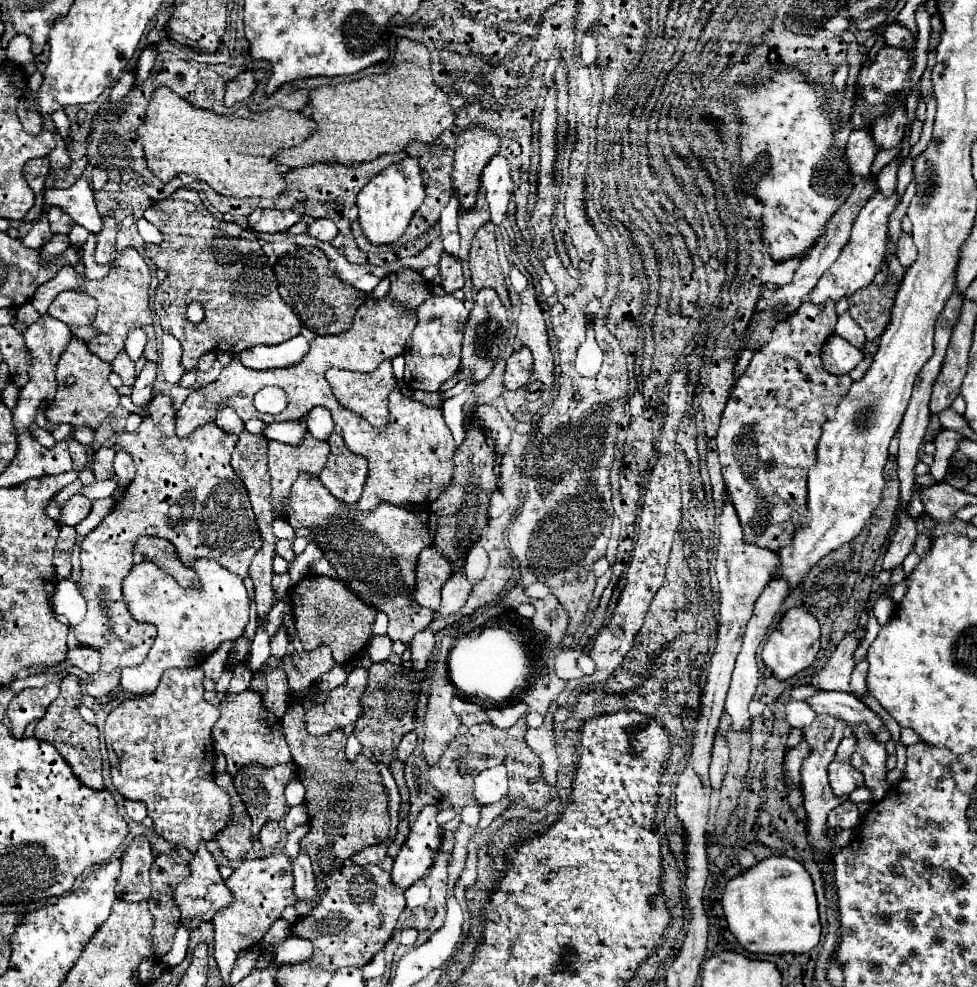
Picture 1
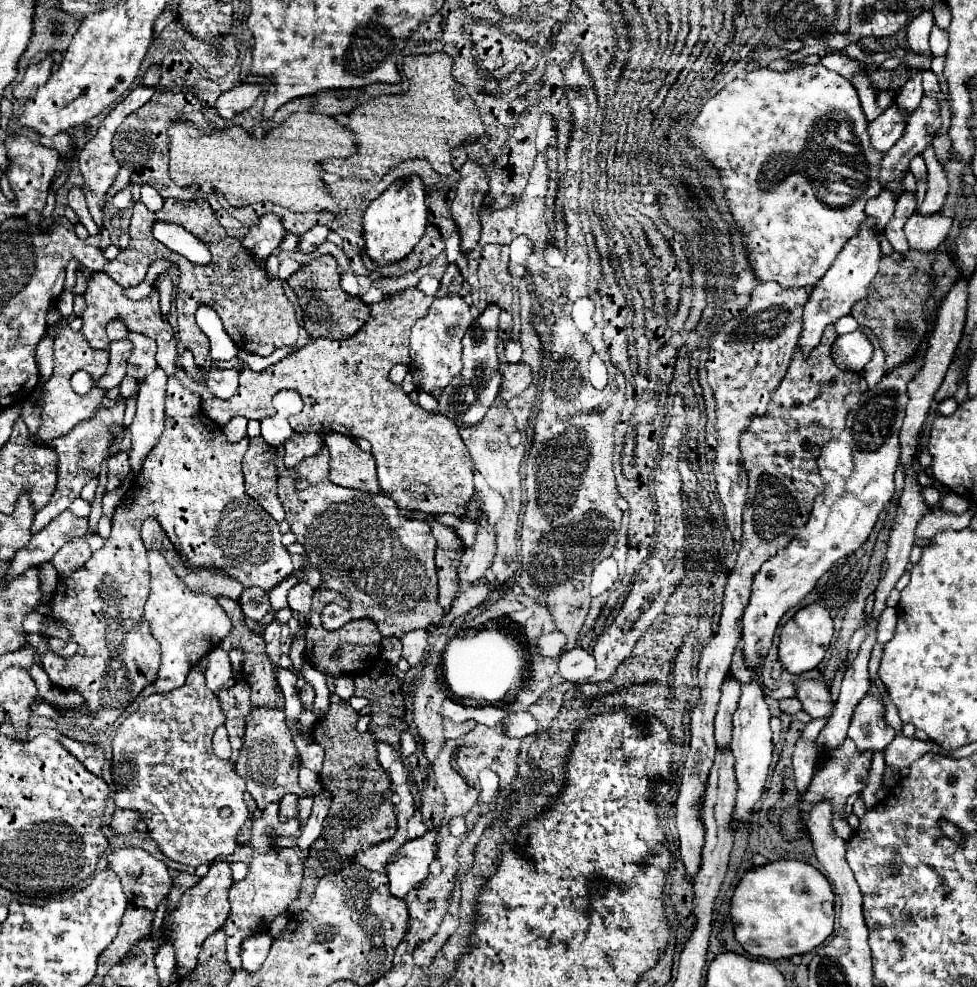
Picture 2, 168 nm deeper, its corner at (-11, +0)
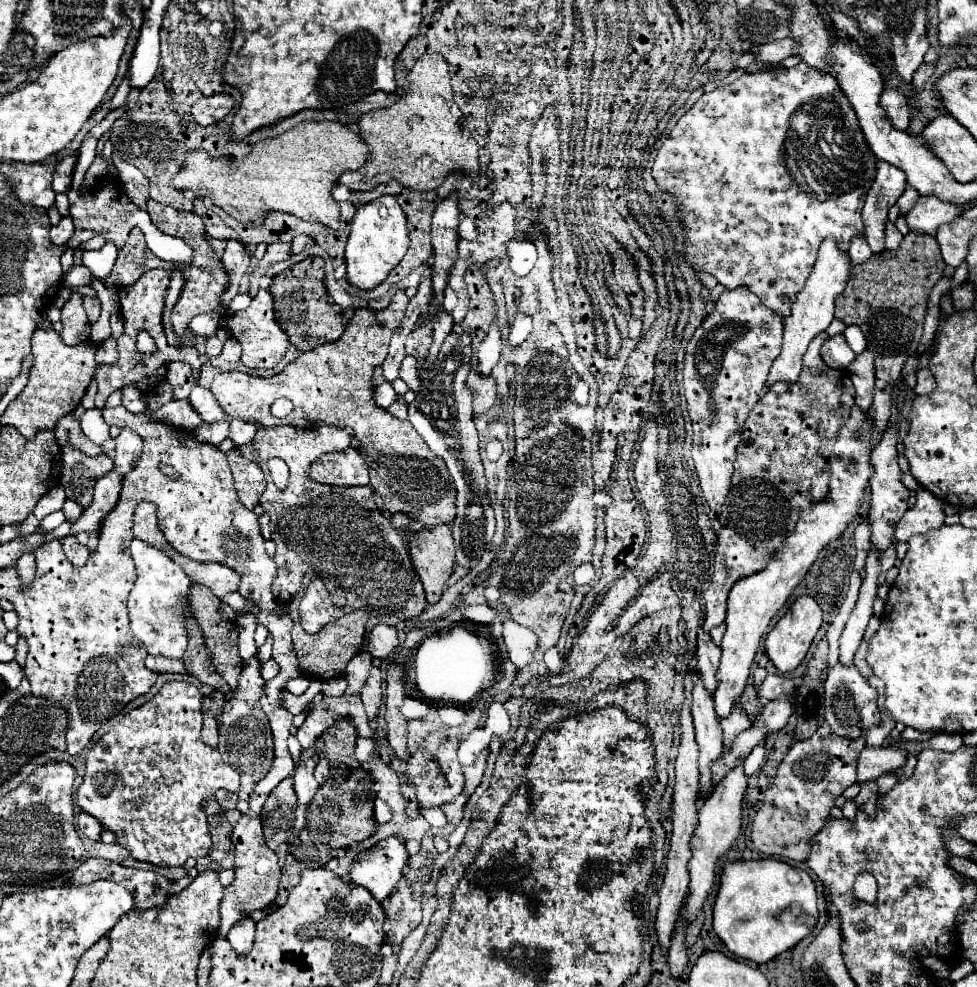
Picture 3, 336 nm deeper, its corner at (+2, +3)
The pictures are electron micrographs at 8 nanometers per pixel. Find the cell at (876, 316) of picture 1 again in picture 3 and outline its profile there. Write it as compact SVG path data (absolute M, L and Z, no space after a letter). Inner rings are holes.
M909 232L897 250L873 254L853 268L853 278L837 298L835 318L847 326L855 324L867 338L867 350L875 356L875 400L873 416L877 416L877 440L891 416L891 390L901 376L905 360L917 350L923 336L927 300L933 286L945 276L945 262L933 236L913 236Z

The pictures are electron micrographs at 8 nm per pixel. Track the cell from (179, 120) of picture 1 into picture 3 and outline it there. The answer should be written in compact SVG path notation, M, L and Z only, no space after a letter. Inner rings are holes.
M305 120L275 138L259 140L243 160L213 158L205 150L185 152L185 166L171 184L177 190L191 190L199 198L209 196L213 204L241 222L257 222L269 210L281 210L337 230L339 206L331 196L331 188L341 172L361 168L367 154L363 140L343 124Z

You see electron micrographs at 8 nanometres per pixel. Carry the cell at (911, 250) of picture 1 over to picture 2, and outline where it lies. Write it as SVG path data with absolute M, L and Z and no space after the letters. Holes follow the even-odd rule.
M912 215L904 227L908 243L918 251L936 251L946 241L946 231L950 231L952 219L946 215Z

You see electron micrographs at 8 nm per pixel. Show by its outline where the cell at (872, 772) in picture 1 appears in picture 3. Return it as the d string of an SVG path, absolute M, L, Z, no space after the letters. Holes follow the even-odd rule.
M837 664L829 670L825 680L825 722L831 726L831 730L837 736L857 740L867 734L873 726L881 722L879 710L877 710L877 690L869 686L869 682L859 674L859 670L853 668L841 668Z

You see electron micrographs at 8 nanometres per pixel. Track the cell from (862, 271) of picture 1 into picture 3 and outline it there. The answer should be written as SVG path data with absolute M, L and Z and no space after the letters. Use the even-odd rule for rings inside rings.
M823 242L821 244L813 272L811 272L805 288L797 294L797 300L791 306L791 314L785 318L781 354L775 358L771 370L769 370L767 384L773 384L777 380L795 382L799 378L801 358L803 358L809 342L831 324L833 314L835 314L835 300L837 300L837 296L841 296L845 292L845 284L849 282L851 270L853 270L853 264L849 260L849 252L841 250L837 246L837 242Z

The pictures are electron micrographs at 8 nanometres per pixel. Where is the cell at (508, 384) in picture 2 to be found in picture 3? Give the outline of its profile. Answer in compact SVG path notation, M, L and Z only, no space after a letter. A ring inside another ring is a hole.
M469 372L469 388L473 388L473 406L475 414L487 410L495 402L497 384L493 376L483 376L477 372Z

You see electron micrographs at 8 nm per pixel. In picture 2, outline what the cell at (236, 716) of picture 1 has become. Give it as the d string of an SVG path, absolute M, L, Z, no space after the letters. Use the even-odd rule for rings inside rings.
M240 681L230 689L220 689L218 701L226 715L224 727L228 729L228 737L230 737L230 745L232 745L232 759L236 761L240 747L242 747L242 739L244 739L244 719L248 717L248 713L252 709L248 683Z

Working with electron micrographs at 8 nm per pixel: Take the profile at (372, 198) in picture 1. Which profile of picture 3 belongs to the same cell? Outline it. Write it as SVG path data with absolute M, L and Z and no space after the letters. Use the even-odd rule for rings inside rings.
M387 194L373 202L361 204L351 220L351 232L345 250L347 280L361 290L375 288L401 262L401 258L407 254L407 248L409 248L407 218L397 202L397 196Z

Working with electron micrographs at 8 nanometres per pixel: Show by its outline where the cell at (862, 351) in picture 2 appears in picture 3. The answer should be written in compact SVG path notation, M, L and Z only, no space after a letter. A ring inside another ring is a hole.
M837 334L837 336L825 340L825 344L821 348L821 358L825 360L825 364L829 368L845 370L855 360L855 352L849 348L845 336Z

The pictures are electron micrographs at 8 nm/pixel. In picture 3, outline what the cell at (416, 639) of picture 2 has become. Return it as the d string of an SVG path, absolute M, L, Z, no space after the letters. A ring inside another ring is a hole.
M379 624L377 628L373 628L373 632L365 634L363 650L367 650L375 658L387 658L397 646L399 646L397 628Z

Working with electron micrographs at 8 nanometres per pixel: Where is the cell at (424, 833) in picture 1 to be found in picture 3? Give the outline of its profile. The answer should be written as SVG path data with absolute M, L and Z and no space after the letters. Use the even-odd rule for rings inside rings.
M391 836L377 842L373 848L359 852L349 876L351 882L365 886L381 902L401 880L407 862L409 852L405 842L401 842L397 836Z

